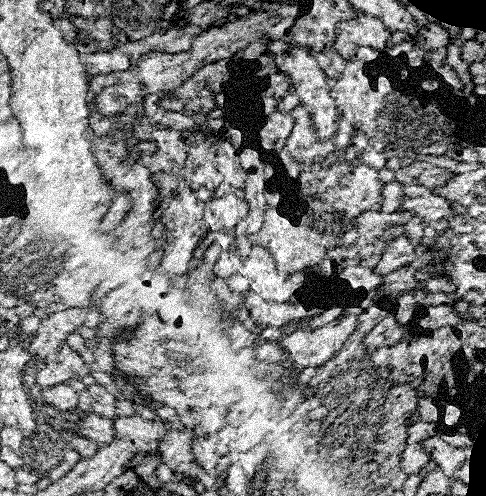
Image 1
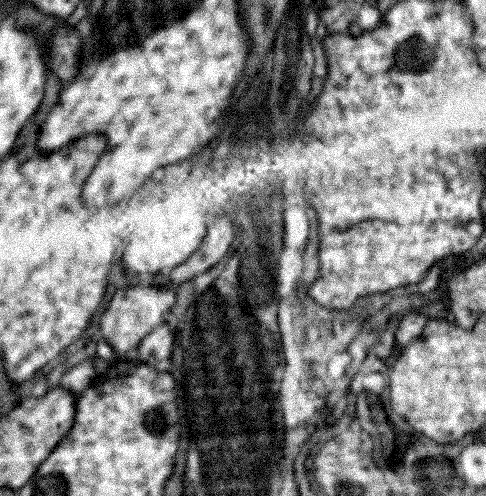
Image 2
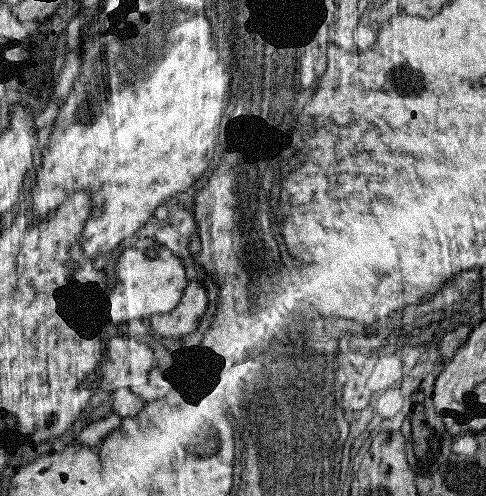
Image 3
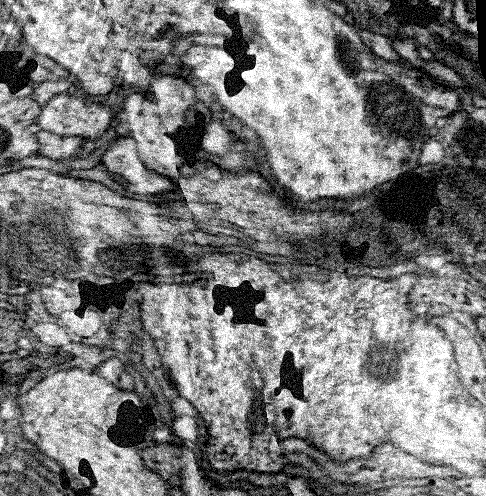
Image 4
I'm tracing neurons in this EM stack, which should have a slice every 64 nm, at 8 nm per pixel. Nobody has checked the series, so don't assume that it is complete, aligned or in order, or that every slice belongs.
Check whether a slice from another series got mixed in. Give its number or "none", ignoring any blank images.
1

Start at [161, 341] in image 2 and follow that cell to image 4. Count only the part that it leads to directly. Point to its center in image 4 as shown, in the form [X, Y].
[59, 148]

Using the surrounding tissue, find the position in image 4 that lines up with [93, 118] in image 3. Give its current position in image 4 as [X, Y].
[348, 66]

